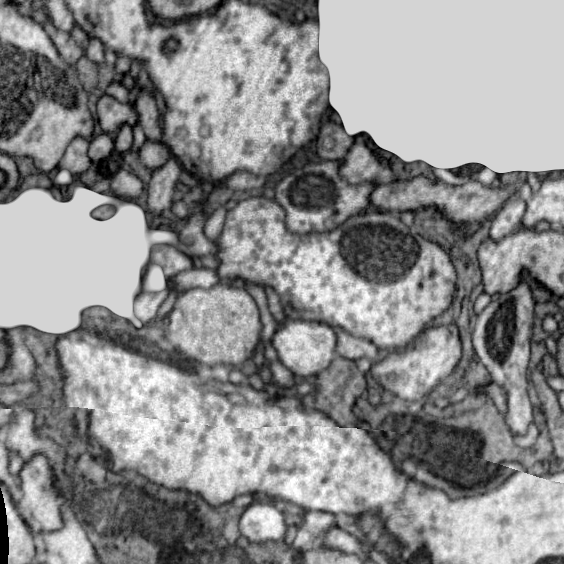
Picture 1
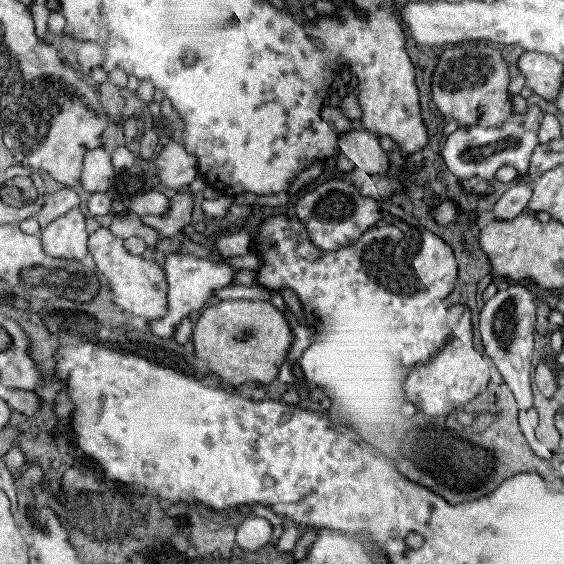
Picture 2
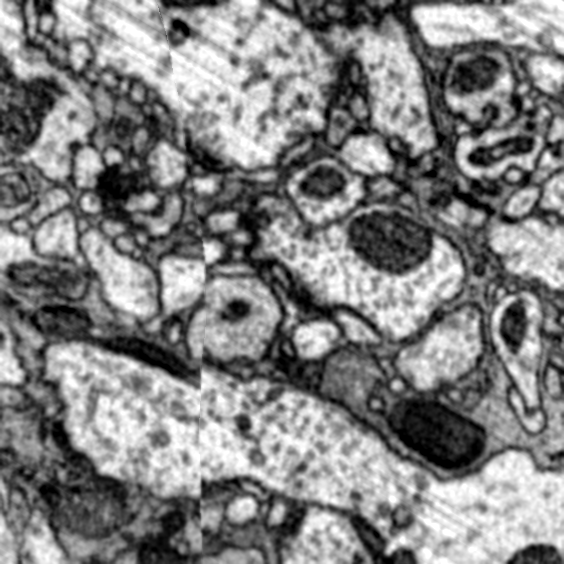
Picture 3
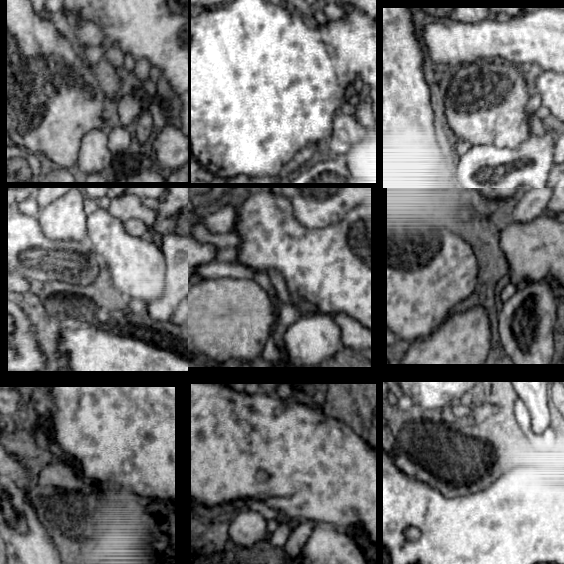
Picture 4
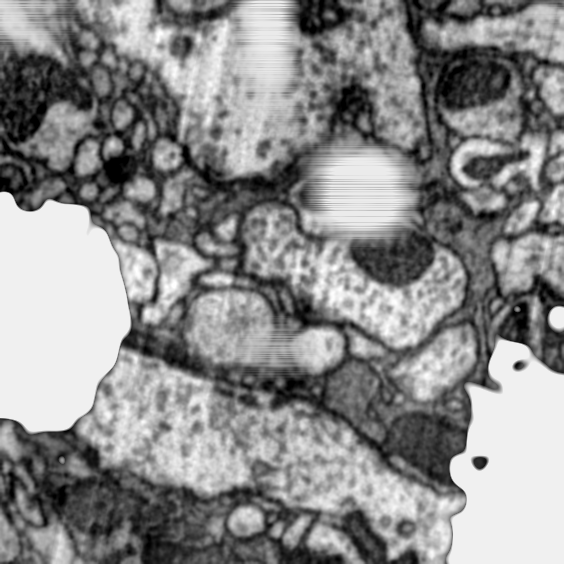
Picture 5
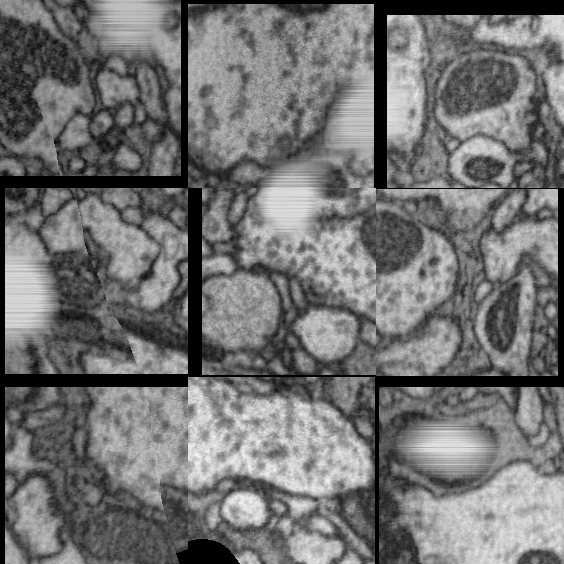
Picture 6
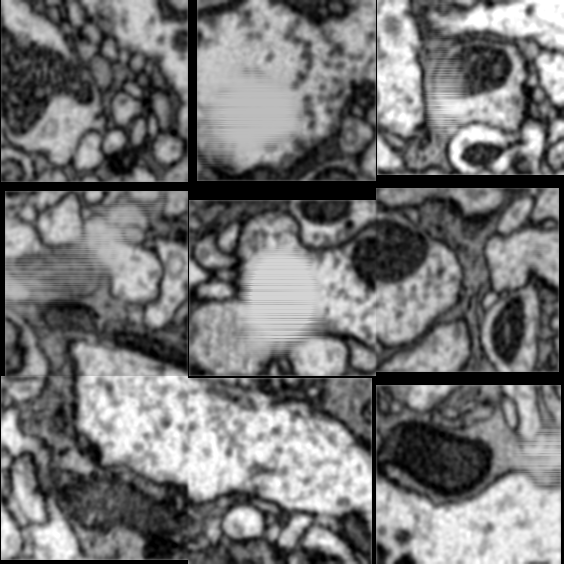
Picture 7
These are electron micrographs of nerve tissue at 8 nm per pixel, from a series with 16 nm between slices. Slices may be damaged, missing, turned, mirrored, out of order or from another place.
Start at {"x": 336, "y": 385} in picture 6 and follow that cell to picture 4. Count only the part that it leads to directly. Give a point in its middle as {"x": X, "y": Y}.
{"x": 352, "y": 398}

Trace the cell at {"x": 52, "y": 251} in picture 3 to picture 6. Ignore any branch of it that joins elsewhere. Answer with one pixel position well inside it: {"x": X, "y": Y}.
{"x": 65, "y": 232}

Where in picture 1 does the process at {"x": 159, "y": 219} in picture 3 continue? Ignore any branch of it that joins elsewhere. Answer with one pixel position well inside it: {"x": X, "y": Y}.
{"x": 161, "y": 189}

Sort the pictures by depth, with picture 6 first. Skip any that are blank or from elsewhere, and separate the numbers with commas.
6, 1, 7, 5, 4, 2, 3

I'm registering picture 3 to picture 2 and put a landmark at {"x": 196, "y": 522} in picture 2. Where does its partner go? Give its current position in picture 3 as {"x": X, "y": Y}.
{"x": 187, "y": 520}

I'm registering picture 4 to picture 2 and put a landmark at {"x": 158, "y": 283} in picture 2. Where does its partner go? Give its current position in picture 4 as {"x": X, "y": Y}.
{"x": 156, "y": 265}

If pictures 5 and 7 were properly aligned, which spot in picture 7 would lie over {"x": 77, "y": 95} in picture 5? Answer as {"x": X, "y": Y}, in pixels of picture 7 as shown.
{"x": 78, "y": 88}

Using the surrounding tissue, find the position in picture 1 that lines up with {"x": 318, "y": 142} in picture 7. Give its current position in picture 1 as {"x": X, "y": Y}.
{"x": 296, "y": 147}

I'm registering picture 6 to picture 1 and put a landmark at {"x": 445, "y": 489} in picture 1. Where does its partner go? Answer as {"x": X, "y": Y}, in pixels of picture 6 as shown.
{"x": 430, "y": 484}

